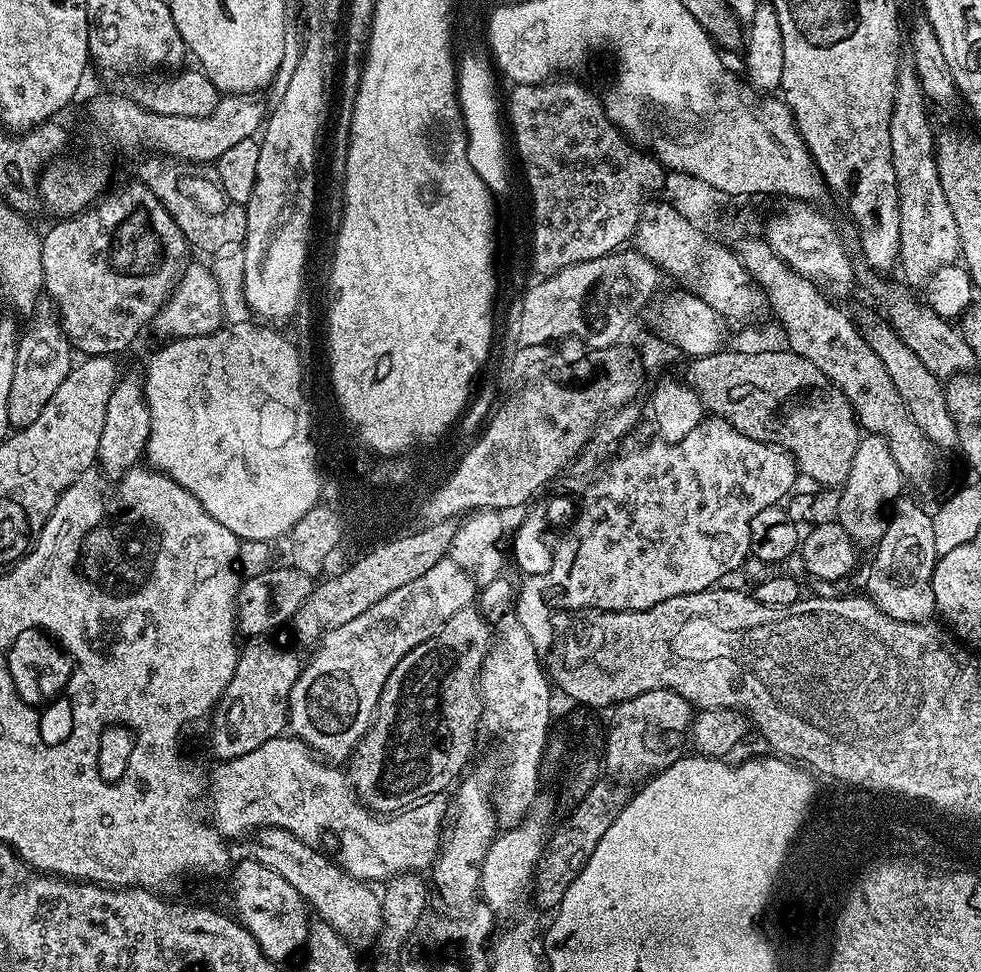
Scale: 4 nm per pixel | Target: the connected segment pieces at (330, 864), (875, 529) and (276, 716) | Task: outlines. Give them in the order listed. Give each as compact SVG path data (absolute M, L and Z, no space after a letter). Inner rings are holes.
M257 828L252 840L251 859L262 866L282 874L294 890L305 900L321 919L327 921L341 936L349 941L360 940L363 936L375 937L379 933L384 919L380 897L362 880L356 880L340 867L335 859L327 860L315 847L302 842L294 834L281 828ZM352 939L352 940L351 940Z
M875 434L861 435L850 474L839 489L840 501L836 504L835 516L856 545L879 544L886 523L886 509L901 495L900 484L902 485L902 477L898 462L894 462L894 454L890 454L888 443Z
M252 638L247 643L245 648L243 645L239 649L240 661L236 664L234 674L210 717L212 729L208 732L208 748L220 762L233 760L242 754L250 754L250 750L258 750L262 742L270 742L288 728L290 690L294 690L294 682L298 682L300 677L302 660L299 660L290 649L280 649L278 645L271 644L268 638Z

